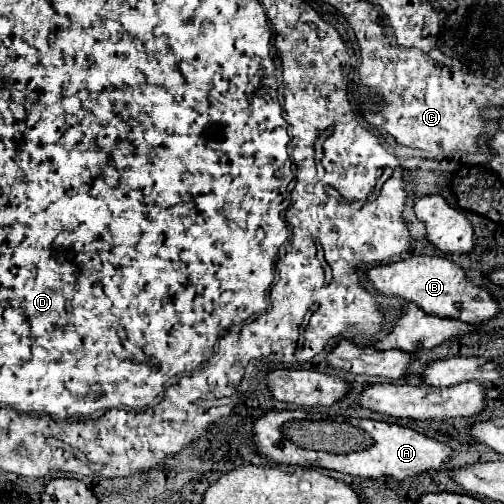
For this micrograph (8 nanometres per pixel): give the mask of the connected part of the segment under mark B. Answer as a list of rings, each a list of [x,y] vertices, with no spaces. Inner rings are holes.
[[[413,256],[393,264],[379,264],[371,268],[367,276],[379,292],[415,302],[429,314],[455,316],[465,324],[483,324],[499,314],[499,304],[493,300],[491,292],[475,286],[459,264],[441,256]],[[455,304],[461,304],[461,310],[457,310]]]

